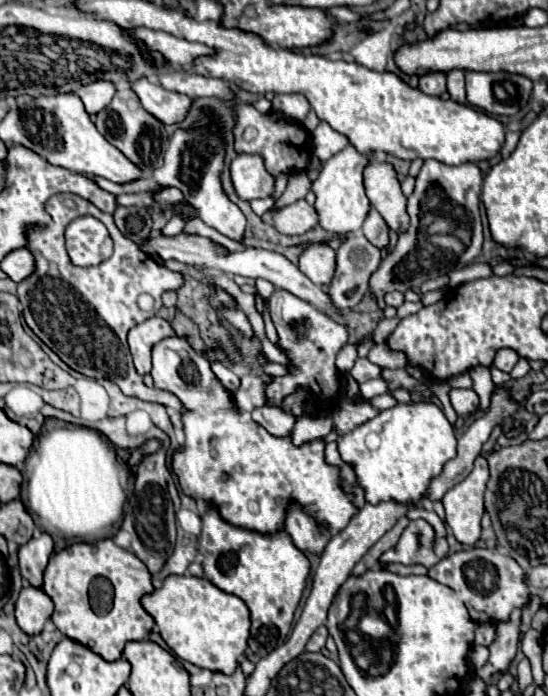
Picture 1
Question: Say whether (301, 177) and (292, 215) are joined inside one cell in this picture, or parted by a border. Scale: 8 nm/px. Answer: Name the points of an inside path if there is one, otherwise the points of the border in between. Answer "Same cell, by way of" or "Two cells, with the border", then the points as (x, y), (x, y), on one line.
Two cells, with the border (273, 224), (279, 210), (294, 204), (297, 200), (305, 199)

